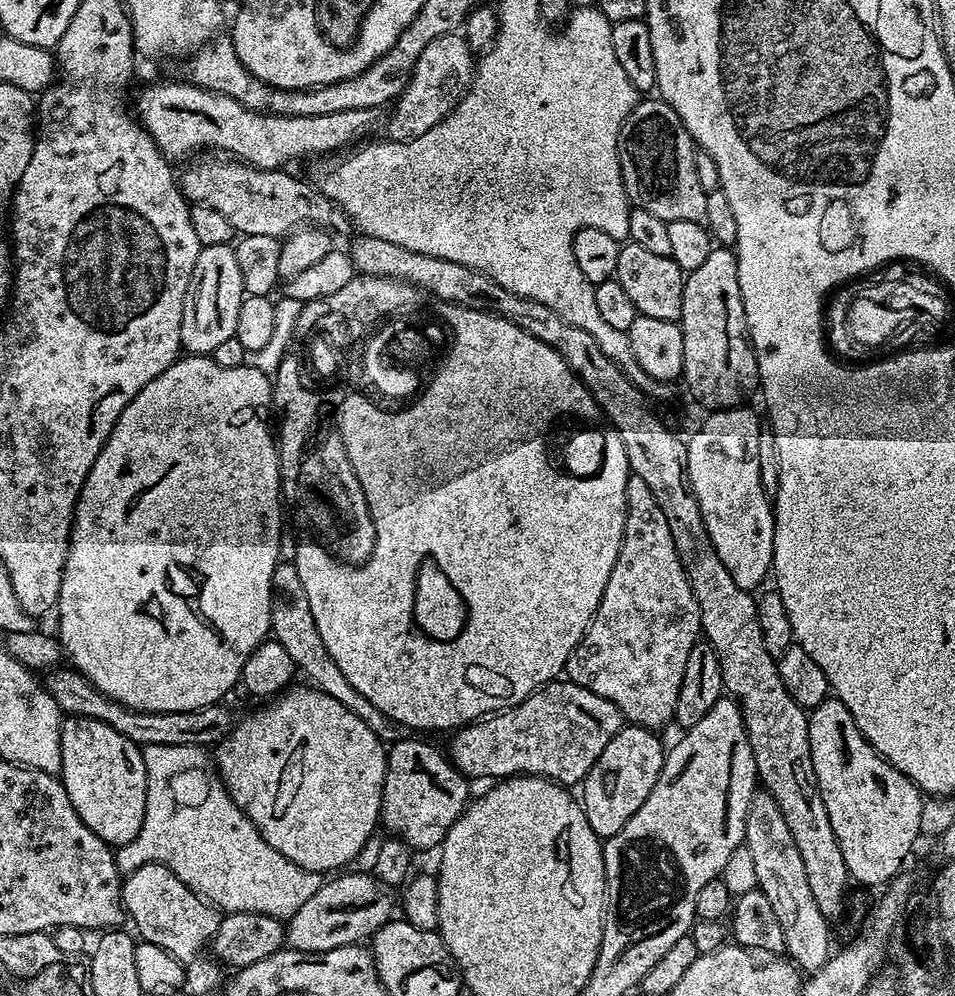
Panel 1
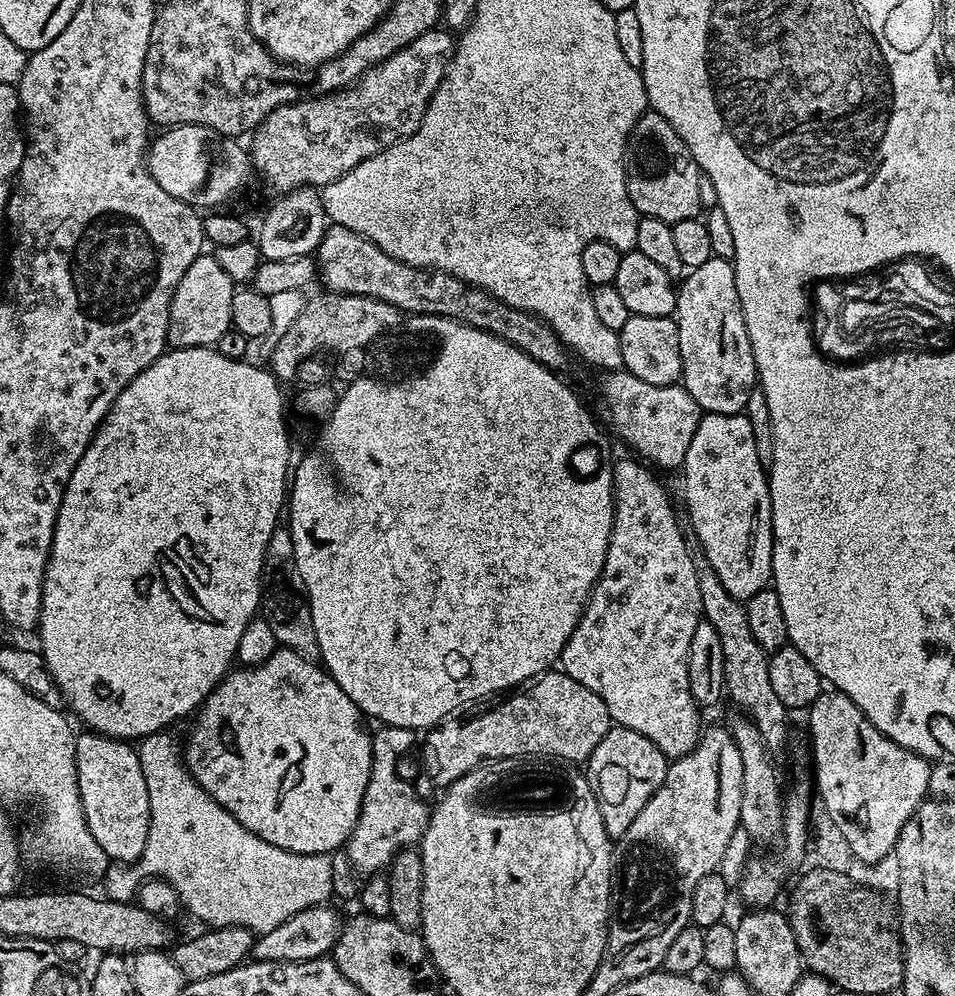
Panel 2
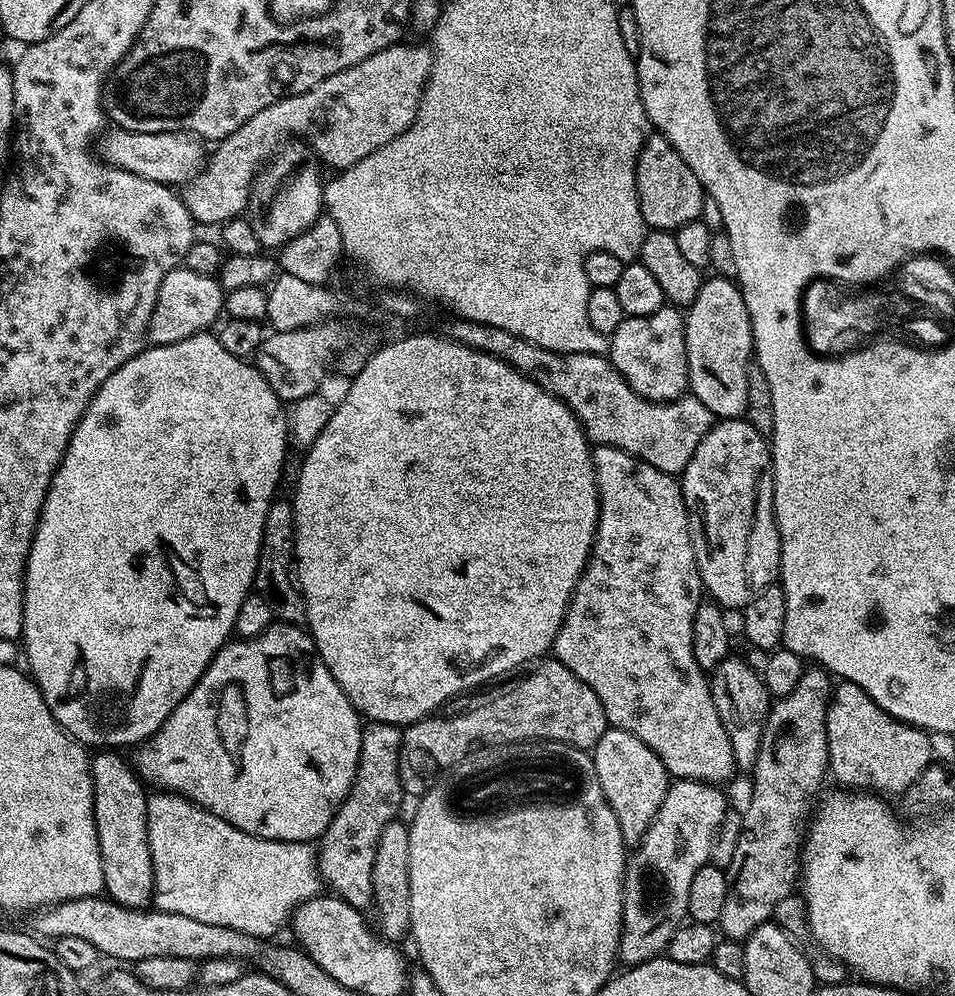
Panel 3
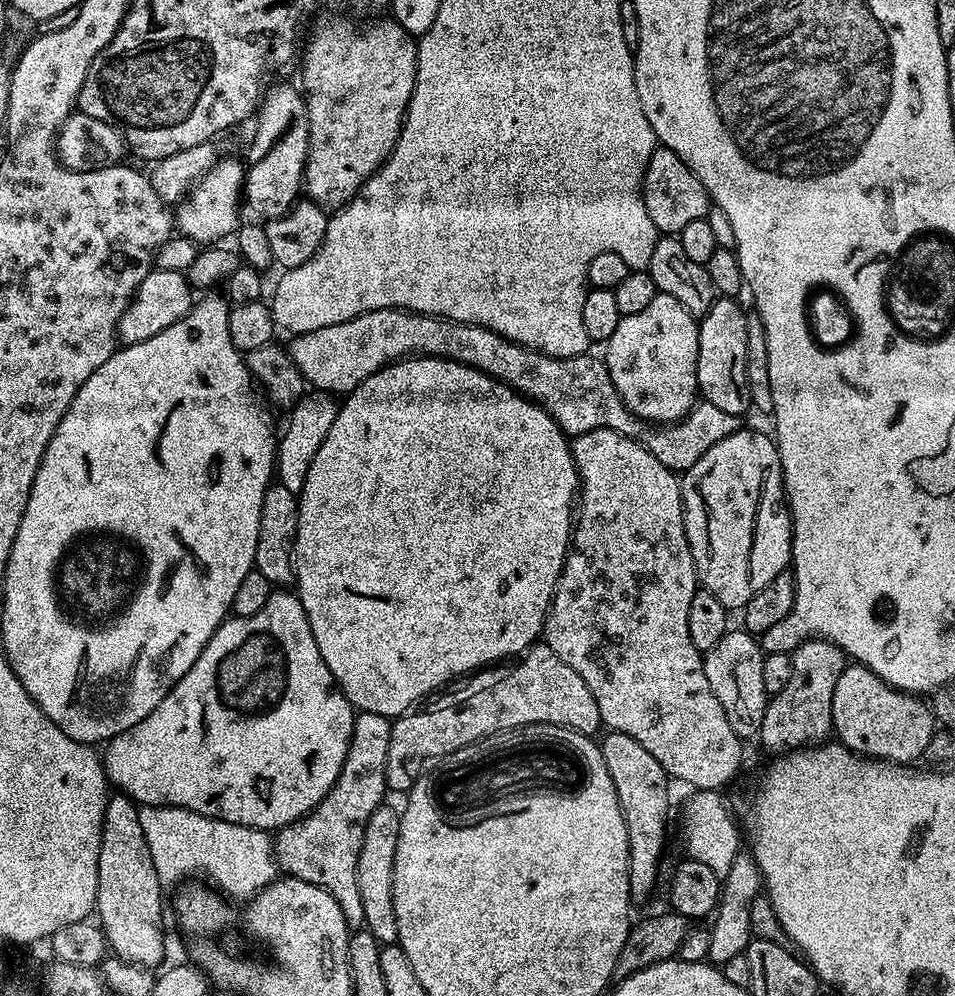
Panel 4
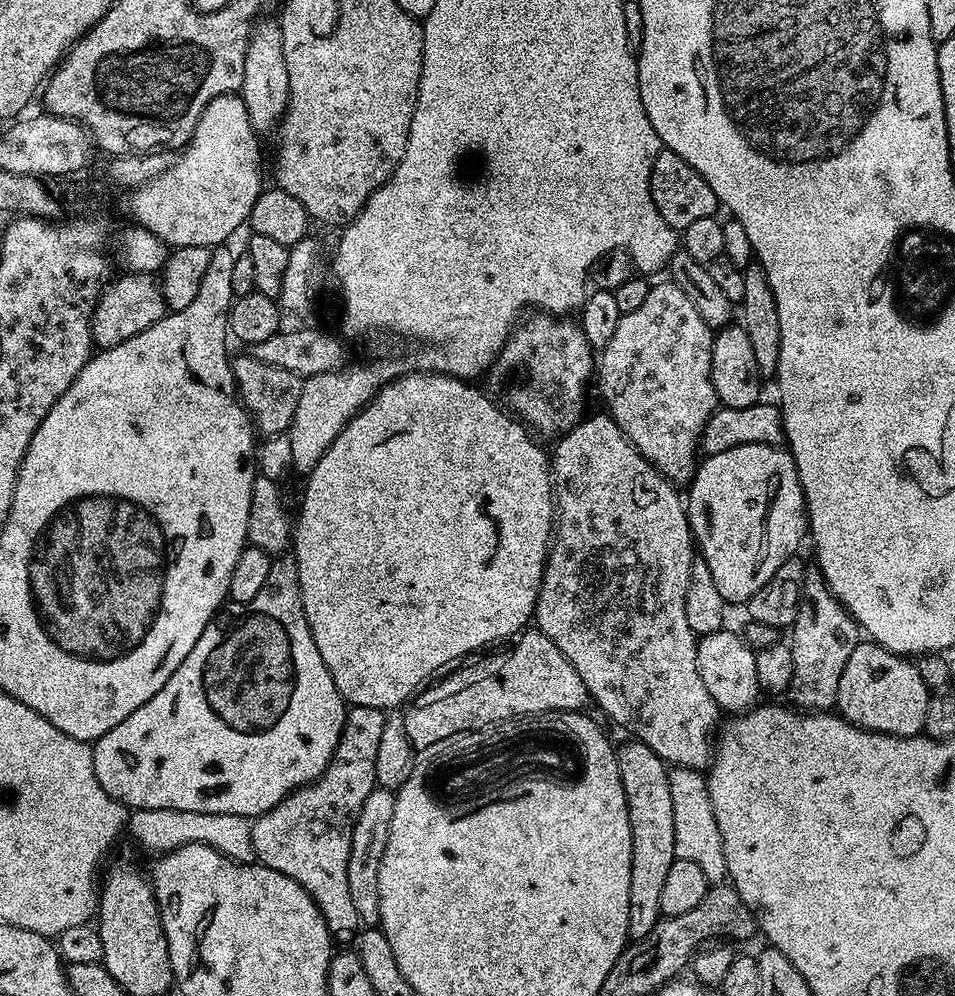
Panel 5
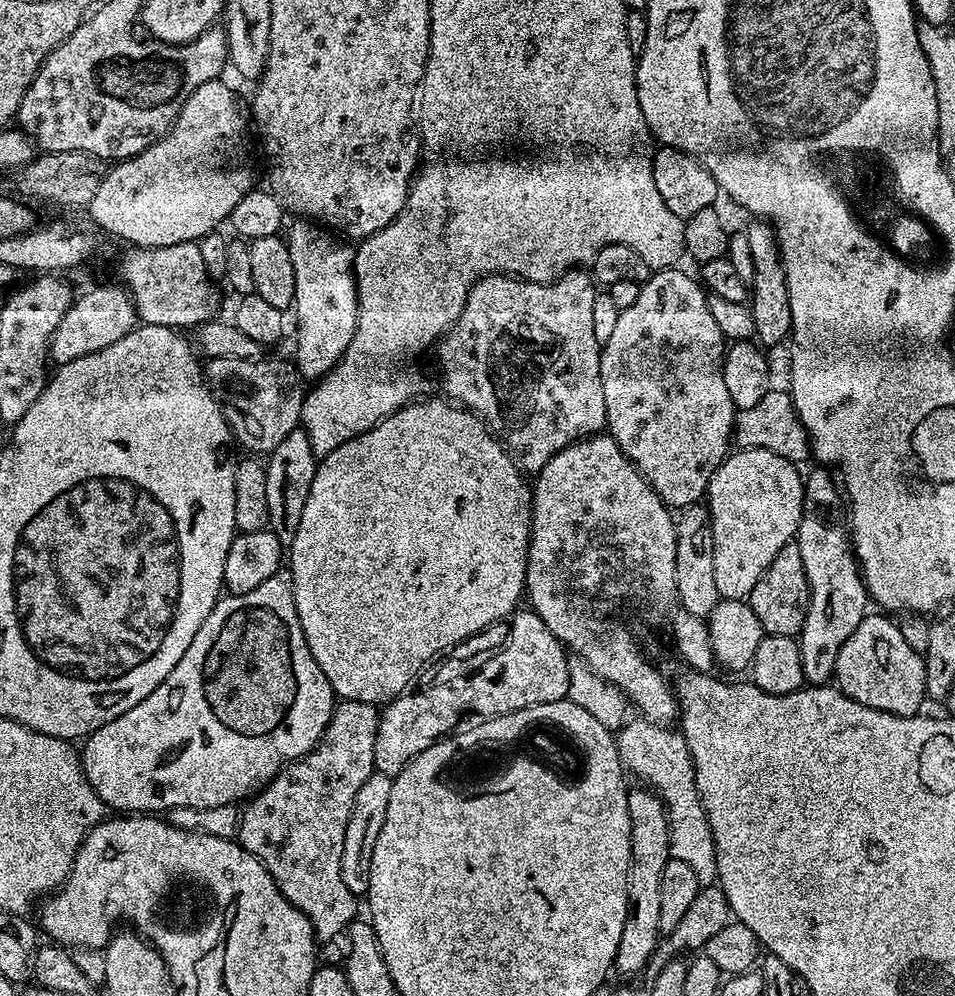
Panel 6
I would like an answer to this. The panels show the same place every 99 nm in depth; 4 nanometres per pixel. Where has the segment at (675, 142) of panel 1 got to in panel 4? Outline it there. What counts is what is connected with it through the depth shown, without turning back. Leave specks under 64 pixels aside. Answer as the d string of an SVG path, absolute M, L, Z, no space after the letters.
M657 146L654 154L650 154L642 191L646 214L650 214L650 222L654 222L657 233L679 234L682 226L703 220L708 215L708 192L686 166L686 162L682 162L682 158L678 158L678 154L669 148Z

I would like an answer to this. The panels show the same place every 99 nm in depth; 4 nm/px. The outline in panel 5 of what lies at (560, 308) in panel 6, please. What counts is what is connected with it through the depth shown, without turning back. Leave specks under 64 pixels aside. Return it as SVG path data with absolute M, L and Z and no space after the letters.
M532 314L529 320L521 319L508 333L508 340L500 347L491 365L492 380L496 384L508 384L504 388L507 411L525 425L544 424L548 432L563 434L585 419L584 395L588 388L584 383L594 376L594 349L586 342L586 334L572 318L561 318L551 314Z

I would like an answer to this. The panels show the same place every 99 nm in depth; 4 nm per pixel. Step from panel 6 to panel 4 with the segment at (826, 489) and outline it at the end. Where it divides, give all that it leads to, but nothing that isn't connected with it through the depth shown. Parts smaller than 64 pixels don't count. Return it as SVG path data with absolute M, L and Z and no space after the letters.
M813 638L790 653L790 678L783 690L771 693L758 741L771 754L787 754L827 741L832 732L834 686L846 667L844 651L828 640Z

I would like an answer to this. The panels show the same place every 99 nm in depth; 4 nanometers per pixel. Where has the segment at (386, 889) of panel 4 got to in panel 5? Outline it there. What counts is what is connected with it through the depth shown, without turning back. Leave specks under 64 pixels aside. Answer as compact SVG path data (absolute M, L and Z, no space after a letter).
M376 787L370 794L370 798L362 802L358 822L354 822L352 831L350 862L346 866L346 874L350 882L350 899L354 902L354 910L358 910L361 921L368 926L376 926L380 923L378 866L382 866L382 853L386 851L386 838L390 838L390 821L394 819L395 801L396 794L393 789Z

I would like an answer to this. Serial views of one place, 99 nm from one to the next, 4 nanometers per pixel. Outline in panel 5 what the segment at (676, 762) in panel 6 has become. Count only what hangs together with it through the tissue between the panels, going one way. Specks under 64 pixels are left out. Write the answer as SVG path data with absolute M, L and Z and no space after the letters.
M673 767L669 771L670 798L674 798L674 854L676 859L694 862L706 874L709 885L725 883L726 854L722 854L722 834L718 834L718 822L714 822L714 810L710 806L708 782L703 771L694 768Z

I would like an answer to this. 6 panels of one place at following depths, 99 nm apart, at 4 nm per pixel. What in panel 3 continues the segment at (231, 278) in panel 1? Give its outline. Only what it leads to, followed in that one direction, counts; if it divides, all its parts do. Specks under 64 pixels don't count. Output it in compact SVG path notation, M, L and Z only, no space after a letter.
M185 266L170 270L166 278L162 278L162 286L158 290L154 314L148 323L147 343L152 346L173 344L209 331L213 327L211 324L215 325L221 319L225 295L215 275L198 274Z

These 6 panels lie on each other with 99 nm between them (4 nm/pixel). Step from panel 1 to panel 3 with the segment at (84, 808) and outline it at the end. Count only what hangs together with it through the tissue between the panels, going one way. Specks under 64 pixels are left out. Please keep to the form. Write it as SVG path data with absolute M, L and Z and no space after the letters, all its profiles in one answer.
M100 750L91 757L92 782L94 784L94 822L98 826L98 850L102 854L104 892L107 899L126 908L147 909L154 900L154 870L148 845L148 798L149 793L133 765L120 757L116 750Z

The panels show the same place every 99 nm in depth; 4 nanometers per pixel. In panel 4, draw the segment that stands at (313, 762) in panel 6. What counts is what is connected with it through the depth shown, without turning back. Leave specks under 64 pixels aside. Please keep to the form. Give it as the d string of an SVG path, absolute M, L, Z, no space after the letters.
M360 712L352 726L352 741L334 786L318 806L302 819L279 829L274 836L276 863L281 873L310 882L334 897L342 906L349 929L364 928L362 897L358 894L358 854L370 814L385 803L386 750L390 750L392 720L382 714Z

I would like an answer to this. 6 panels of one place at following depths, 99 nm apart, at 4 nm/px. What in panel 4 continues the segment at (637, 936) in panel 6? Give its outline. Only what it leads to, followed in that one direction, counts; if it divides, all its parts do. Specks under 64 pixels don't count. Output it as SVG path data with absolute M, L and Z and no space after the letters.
M609 731L605 740L599 741L606 770L614 778L614 790L626 822L628 839L628 877L633 901L644 900L656 888L660 876L660 859L664 856L664 843L668 840L668 784L670 777L662 770L658 758L646 746L634 742L630 734Z

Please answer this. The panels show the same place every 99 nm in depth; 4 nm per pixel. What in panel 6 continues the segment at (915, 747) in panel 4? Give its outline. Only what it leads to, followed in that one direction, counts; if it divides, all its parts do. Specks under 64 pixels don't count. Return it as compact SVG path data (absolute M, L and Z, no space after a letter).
M869 614L858 622L858 628L842 642L842 650L838 650L836 671L834 673L835 687L839 688L854 702L862 702L862 706L870 706L874 710L882 710L899 716L914 716L926 704L926 666L921 653L910 650L910 642L902 638L902 630L895 619L887 615Z

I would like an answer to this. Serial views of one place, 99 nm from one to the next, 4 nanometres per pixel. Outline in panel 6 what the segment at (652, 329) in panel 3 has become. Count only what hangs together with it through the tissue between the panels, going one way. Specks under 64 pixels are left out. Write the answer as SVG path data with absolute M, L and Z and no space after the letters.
M683 267L661 268L653 271L648 279L640 286L640 293L634 306L626 306L620 310L618 323L610 334L610 338L600 349L600 369L602 370L602 394L606 394L606 425L607 435L618 442L622 454L632 461L632 465L646 478L646 482L662 498L662 502L672 510L683 510L691 504L701 503L708 491L708 483L718 470L720 463L730 455L730 445L734 440L734 425L736 423L737 408L726 391L726 378L724 377L724 354L726 341L722 330L718 330L718 322L710 314L708 296L695 275L687 276Z

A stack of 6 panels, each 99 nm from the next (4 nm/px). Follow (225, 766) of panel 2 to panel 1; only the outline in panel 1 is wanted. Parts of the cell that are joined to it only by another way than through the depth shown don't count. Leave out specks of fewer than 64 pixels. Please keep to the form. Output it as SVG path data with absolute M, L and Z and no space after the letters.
M289 686L279 696L269 699L268 708L262 709L261 712L256 712L245 720L237 719L232 725L232 731L215 745L214 763L217 772L220 773L220 781L224 783L224 788L230 794L232 801L240 807L242 814L246 814L246 818L250 818L250 822L254 822L258 834L262 834L262 838L270 842L270 846L274 846L278 854L294 862L294 866L298 866L304 872L332 874L348 866L343 864L350 863L367 846L372 831L380 824L380 799L384 789L384 775L388 769L388 757L385 745L374 734L374 730L370 730L370 726L366 726L366 722L362 722L358 714L346 710L346 706L338 702L338 698L330 698L330 694L320 692L311 686L296 687Z

